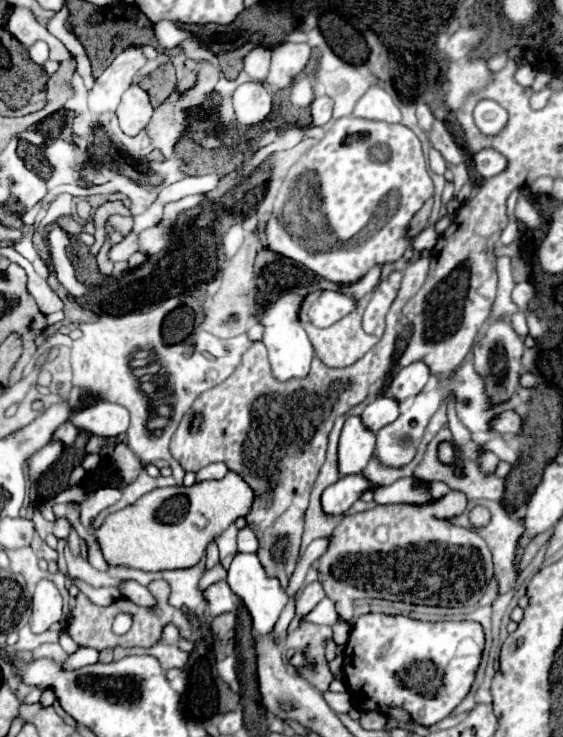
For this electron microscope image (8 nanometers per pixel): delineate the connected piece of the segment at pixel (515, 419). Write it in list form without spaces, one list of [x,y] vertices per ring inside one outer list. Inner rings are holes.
[[[501,411],[495,419],[489,421],[489,427],[491,427],[491,431],[501,433],[501,435],[505,435],[505,433],[517,435],[521,429],[521,423],[523,423],[523,419],[517,411]]]

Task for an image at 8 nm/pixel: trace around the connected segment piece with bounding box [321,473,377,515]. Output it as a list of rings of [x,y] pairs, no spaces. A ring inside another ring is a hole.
[[[361,473],[341,477],[337,483],[333,483],[331,487],[325,489],[325,493],[321,497],[323,511],[327,515],[345,513],[365,491],[373,491],[373,489],[377,489],[377,483],[373,483],[371,479],[367,479]]]

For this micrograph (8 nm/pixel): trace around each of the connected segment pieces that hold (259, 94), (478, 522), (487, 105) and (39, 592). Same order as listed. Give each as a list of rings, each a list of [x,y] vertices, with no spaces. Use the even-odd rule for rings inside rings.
[[[243,83],[233,93],[233,107],[245,129],[261,125],[271,113],[271,93],[259,83]]]
[[[473,507],[471,515],[469,515],[469,521],[471,521],[473,527],[483,527],[483,525],[487,525],[487,521],[489,521],[487,515],[489,515],[489,511],[487,511],[485,507]]]
[[[479,101],[473,119],[483,135],[495,135],[507,123],[507,111],[495,101]]]
[[[39,581],[31,599],[31,629],[35,633],[47,631],[53,623],[63,619],[63,599],[53,581]]]

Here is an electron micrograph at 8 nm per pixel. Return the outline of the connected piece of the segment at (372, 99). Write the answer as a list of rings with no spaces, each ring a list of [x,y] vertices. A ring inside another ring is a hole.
[[[371,87],[355,105],[355,117],[371,119],[371,121],[385,121],[385,123],[399,123],[401,111],[393,103],[393,99],[381,87]]]

